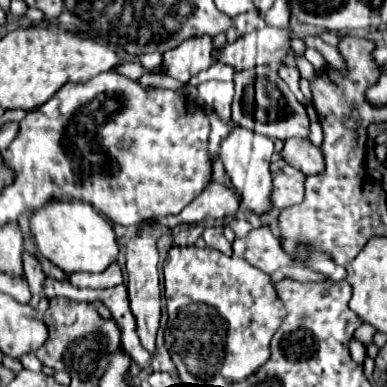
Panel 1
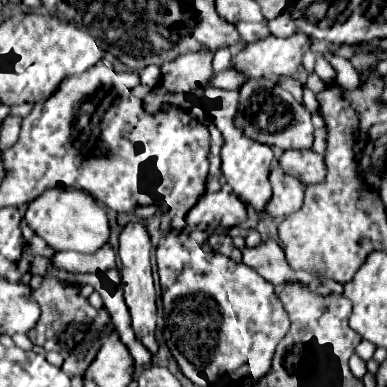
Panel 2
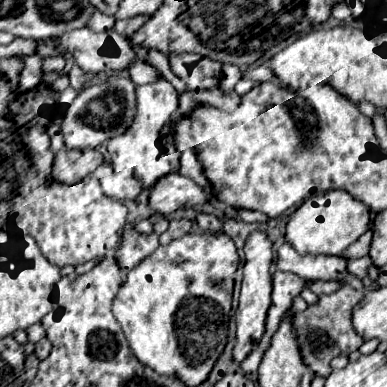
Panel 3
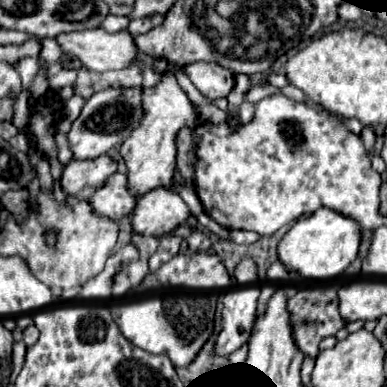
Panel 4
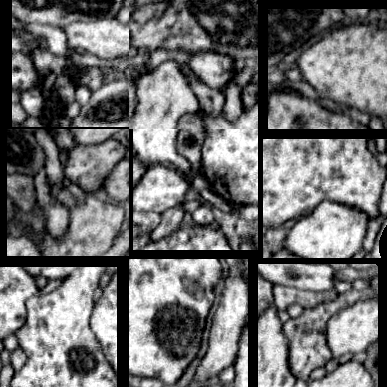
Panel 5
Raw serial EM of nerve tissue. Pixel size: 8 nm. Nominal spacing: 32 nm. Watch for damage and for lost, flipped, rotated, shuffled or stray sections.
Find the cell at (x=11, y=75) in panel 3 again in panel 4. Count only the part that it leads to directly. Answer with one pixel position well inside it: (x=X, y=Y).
(x=28, y=68)

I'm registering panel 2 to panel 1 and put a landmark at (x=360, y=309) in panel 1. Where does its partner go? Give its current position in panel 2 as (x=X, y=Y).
(x=359, y=327)

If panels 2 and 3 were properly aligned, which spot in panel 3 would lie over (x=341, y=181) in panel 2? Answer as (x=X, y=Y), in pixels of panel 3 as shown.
(x=38, y=177)

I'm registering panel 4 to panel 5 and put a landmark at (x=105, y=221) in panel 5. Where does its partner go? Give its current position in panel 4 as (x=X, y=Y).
(x=99, y=238)

